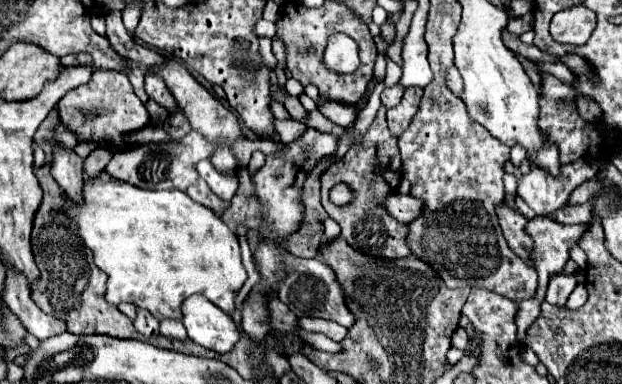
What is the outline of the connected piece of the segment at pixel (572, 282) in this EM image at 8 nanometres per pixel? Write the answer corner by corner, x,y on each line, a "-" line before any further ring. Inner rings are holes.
564,273
552,275
550,283
548,283
548,289
546,289
544,301
550,303
550,305
556,305
556,307
564,307
566,299
572,293
572,289
576,287
576,283
578,281
576,281
574,275
564,275

